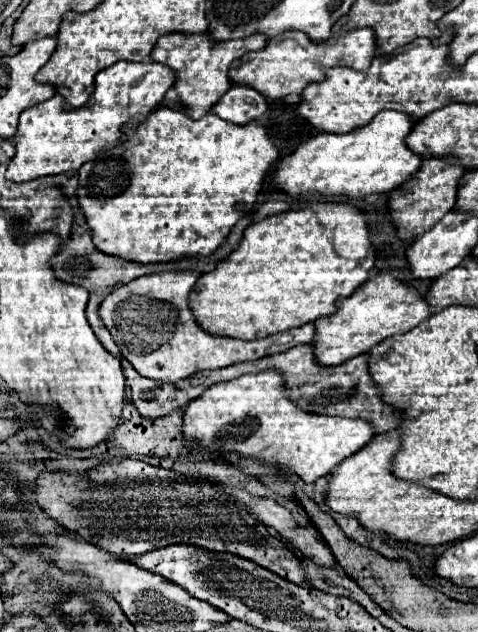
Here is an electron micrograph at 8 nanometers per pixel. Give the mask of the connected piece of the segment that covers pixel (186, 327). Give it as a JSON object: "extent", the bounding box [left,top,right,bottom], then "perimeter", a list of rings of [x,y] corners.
{"extent":[99,270,315,382],"perimeter":[[[195,270],[139,276],[137,280],[115,288],[101,302],[99,314],[105,326],[121,348],[121,354],[139,374],[155,380],[175,382],[199,370],[217,370],[237,362],[259,360],[263,356],[279,354],[297,344],[309,344],[315,338],[313,322],[259,340],[237,340],[209,334],[197,324],[189,308],[189,292],[193,290],[199,276],[201,274]]]}

